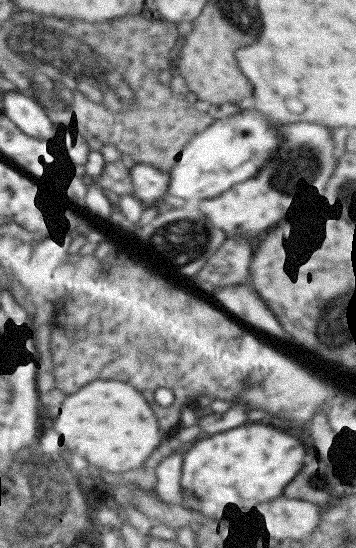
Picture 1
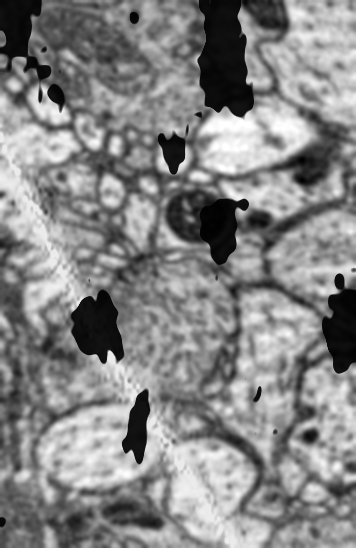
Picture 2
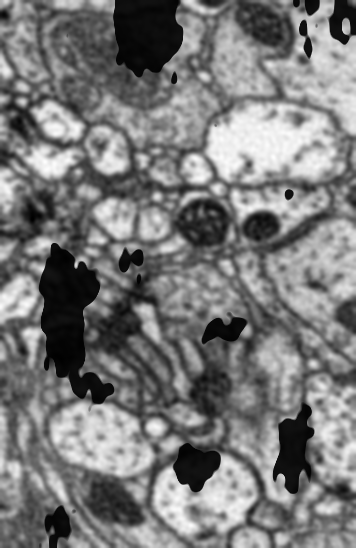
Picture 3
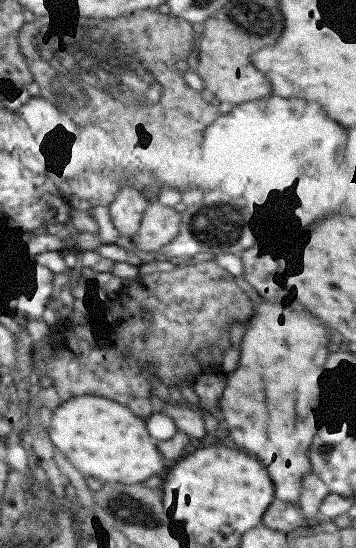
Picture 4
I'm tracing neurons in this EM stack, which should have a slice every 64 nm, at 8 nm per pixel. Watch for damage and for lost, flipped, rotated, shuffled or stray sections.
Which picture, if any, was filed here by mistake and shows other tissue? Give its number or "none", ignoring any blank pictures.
none

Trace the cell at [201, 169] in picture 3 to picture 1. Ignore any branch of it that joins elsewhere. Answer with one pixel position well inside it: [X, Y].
[147, 184]

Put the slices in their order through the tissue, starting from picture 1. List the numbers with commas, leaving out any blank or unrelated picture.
1, 2, 4, 3

